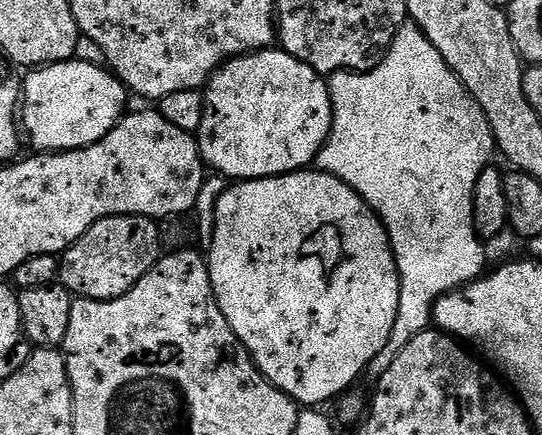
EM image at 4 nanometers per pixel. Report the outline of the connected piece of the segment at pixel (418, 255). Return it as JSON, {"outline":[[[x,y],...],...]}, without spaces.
{"outline":[[[408,21],[396,33],[388,53],[380,61],[378,67],[361,73],[337,71],[335,75],[329,76],[328,82],[334,120],[328,141],[318,154],[317,170],[347,183],[353,191],[360,193],[362,200],[375,211],[390,238],[390,248],[398,266],[398,276],[400,276],[400,309],[396,317],[396,325],[392,325],[392,337],[388,337],[388,345],[384,345],[384,349],[380,349],[380,353],[376,353],[376,357],[368,368],[371,380],[377,381],[381,375],[388,373],[392,361],[396,361],[396,357],[400,357],[404,345],[408,345],[408,341],[412,341],[412,337],[416,337],[431,326],[434,302],[442,295],[447,295],[450,291],[456,291],[459,287],[465,287],[466,284],[474,282],[483,274],[484,268],[482,266],[486,263],[486,251],[482,248],[485,247],[483,240],[478,238],[474,228],[474,194],[476,193],[476,181],[482,170],[488,165],[486,155],[495,154],[496,144],[494,134],[486,125],[486,115],[479,109],[477,101],[467,93],[466,86],[458,80],[454,70],[444,61],[444,57],[440,57],[440,49],[436,49],[436,45],[432,45],[432,41],[428,41],[428,37],[412,21]]]}

